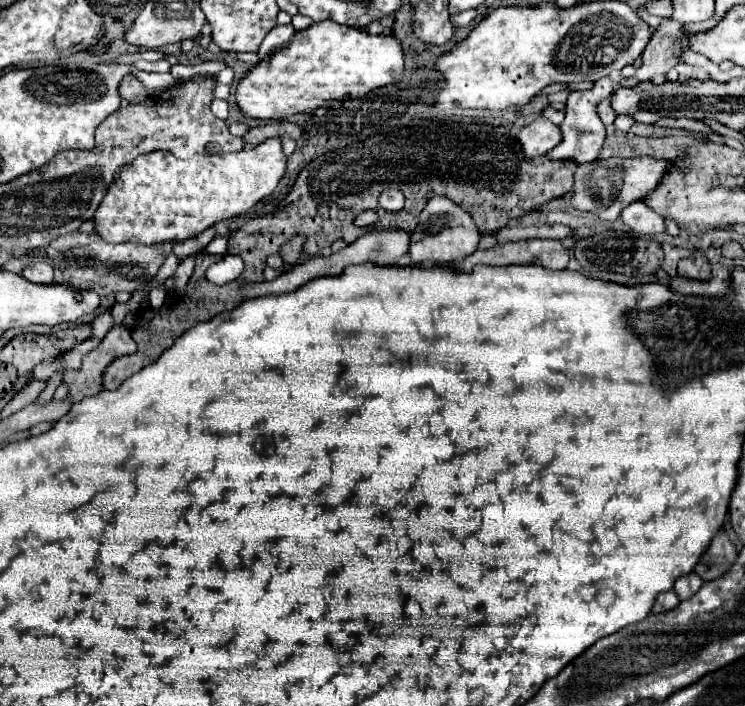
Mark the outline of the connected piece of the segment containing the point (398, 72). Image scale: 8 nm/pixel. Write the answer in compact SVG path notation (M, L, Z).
M332 21L314 23L304 31L296 31L290 45L264 57L254 69L242 75L236 87L236 103L244 117L252 119L286 119L296 113L314 113L322 101L330 99L360 99L376 87L396 83L402 79L404 53L396 37L392 35L368 35L348 25L338 25Z

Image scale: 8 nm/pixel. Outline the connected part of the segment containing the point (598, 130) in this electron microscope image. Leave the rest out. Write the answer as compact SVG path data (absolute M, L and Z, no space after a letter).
M604 77L604 79L596 81L592 85L592 89L572 91L568 95L568 101L566 101L566 119L558 125L560 131L564 131L564 139L552 151L546 153L548 159L572 159L574 163L584 165L584 163L590 163L590 161L594 161L598 157L602 141L604 141L604 135L606 135L606 127L602 125L596 109L598 109L598 103L604 101L606 97L610 97L612 91L614 91L612 79Z

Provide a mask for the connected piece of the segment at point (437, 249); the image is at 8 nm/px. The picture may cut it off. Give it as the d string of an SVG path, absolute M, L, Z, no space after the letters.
M432 197L426 203L424 211L420 213L418 229L410 237L408 255L410 255L414 265L426 263L426 261L442 263L442 265L446 265L446 263L460 263L472 251L476 251L478 239L480 239L480 231L476 229L472 217L466 211L462 211L448 197Z

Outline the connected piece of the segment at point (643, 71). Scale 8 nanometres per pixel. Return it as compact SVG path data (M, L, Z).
M664 19L662 25L654 31L646 51L644 51L644 61L640 67L640 81L650 81L654 75L666 75L676 63L680 63L680 47L686 45L682 43L682 37L688 33L680 31L680 23L674 19Z

